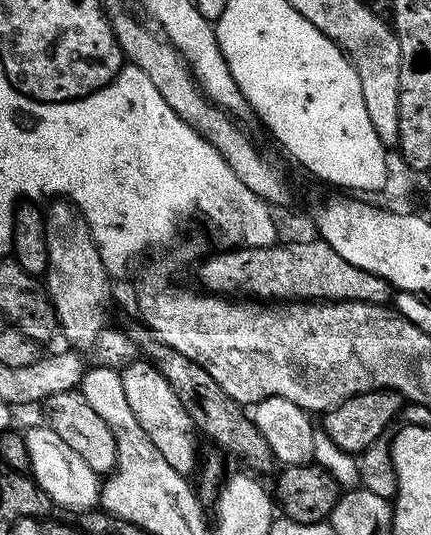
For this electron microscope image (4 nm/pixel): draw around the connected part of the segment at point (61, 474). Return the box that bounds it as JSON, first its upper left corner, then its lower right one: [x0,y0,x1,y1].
[25,423,100,511]

